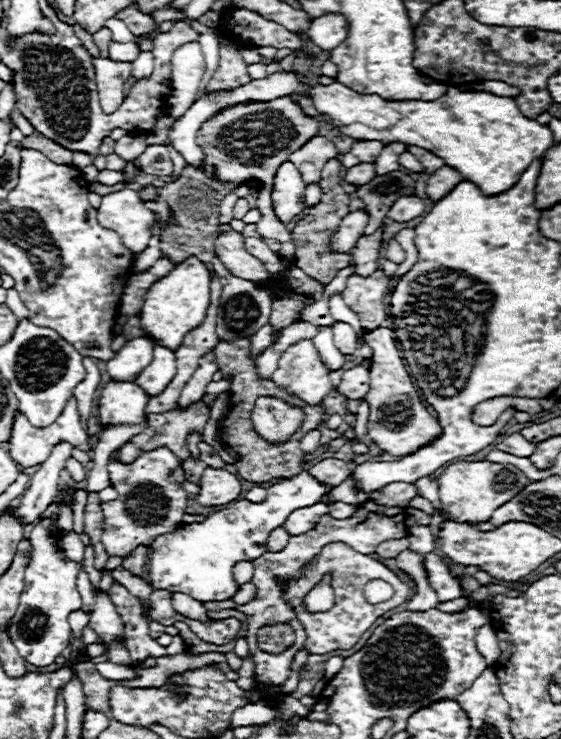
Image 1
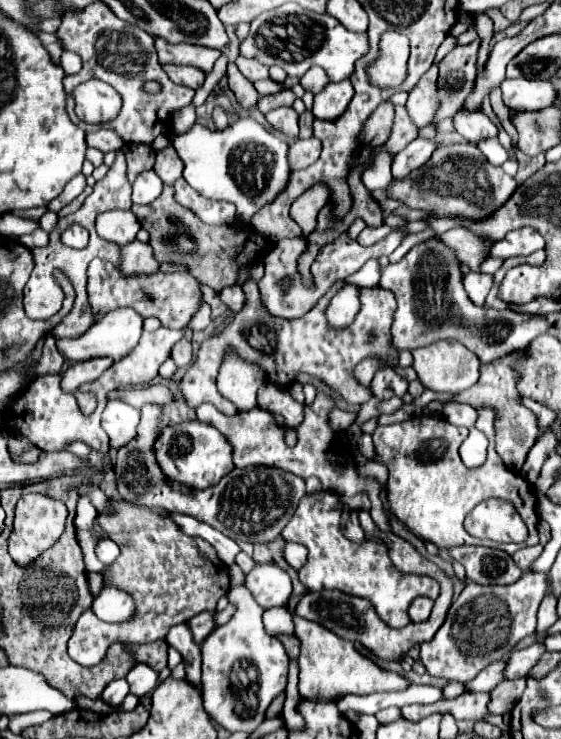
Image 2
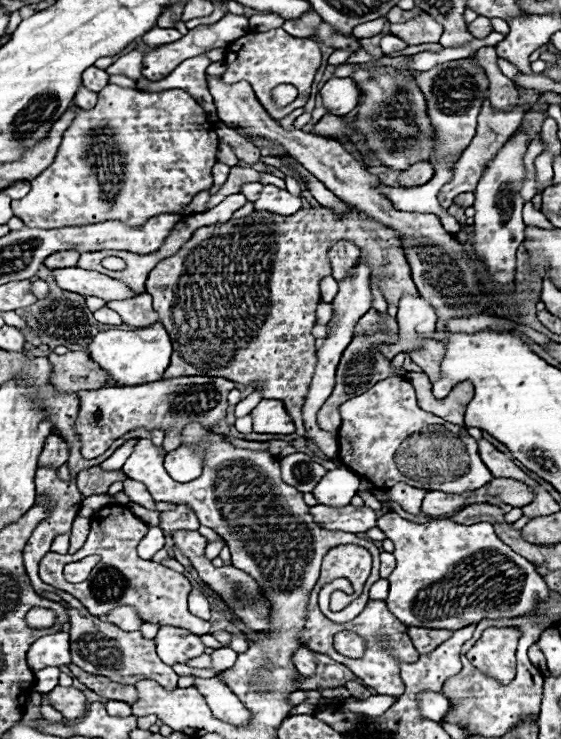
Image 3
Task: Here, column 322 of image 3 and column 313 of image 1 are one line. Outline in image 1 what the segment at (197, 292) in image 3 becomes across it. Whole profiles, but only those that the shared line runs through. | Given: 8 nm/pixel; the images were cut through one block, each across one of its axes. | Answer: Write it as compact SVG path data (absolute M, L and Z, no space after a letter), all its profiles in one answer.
M335 158L326 164L326 168L322 172L322 182L320 182L322 190L324 190L322 200L314 208L310 208L310 212L302 220L298 220L292 230L292 238L294 238L294 246L296 246L296 252L294 252L296 266L300 266L308 276L316 278L322 284L328 284L338 274L338 270L346 268L346 264L350 260L350 254L330 254L330 250L326 248L330 242L330 236L338 228L342 216L348 214L346 192L340 188L340 176L338 176L340 170L341 163Z

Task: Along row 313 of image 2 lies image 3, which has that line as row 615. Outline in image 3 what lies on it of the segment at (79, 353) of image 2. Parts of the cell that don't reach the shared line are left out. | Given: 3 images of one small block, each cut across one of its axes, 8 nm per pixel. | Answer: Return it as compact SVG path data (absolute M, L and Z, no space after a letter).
M118 608L116 612L110 612L108 622L116 624L128 632L140 630L140 626L142 626L142 620L138 620L138 616L134 616L134 608Z

